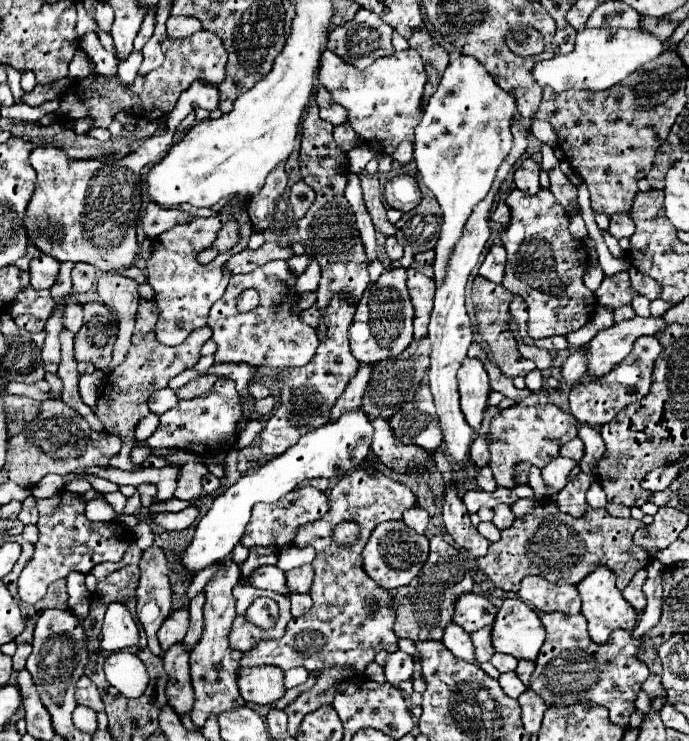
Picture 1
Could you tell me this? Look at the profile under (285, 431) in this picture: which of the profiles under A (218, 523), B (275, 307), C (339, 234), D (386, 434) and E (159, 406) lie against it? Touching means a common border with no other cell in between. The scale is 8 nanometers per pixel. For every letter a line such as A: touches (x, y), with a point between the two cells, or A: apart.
A: touches (300, 436)
B: touches (305, 363)
C: touches (333, 298)
D: apart
E: apart

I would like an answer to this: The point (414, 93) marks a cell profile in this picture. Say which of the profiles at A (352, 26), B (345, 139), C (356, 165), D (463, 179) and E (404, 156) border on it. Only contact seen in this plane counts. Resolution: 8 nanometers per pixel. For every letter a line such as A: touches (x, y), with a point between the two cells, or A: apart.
A: touches (355, 65)
B: touches (354, 132)
C: touches (369, 147)
D: touches (418, 122)
E: touches (401, 143)

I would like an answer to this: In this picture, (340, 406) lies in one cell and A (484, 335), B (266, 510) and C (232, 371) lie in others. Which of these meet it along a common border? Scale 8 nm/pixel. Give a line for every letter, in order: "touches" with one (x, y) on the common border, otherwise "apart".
A: apart
B: apart
C: apart

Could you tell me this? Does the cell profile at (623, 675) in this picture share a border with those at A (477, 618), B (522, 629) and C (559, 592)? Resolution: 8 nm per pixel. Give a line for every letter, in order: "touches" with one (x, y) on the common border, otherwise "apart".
A: apart
B: touches (544, 638)
C: touches (561, 613)

